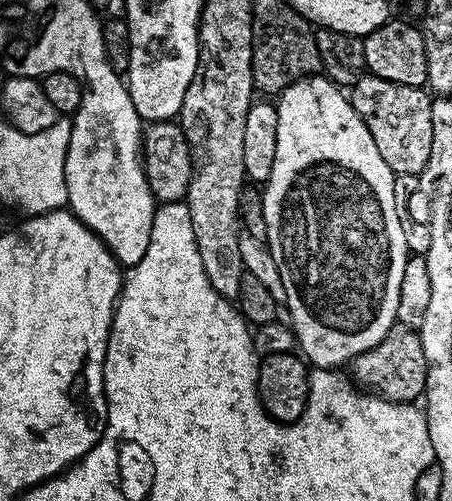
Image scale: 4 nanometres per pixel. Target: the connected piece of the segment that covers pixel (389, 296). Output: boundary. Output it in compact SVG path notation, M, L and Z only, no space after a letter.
M325 74L311 75L309 79L298 79L290 87L285 87L277 100L278 124L276 125L276 161L272 161L272 173L261 188L264 205L264 225L266 226L265 246L270 248L276 266L280 268L280 281L284 281L286 294L285 310L290 310L297 346L301 354L318 369L338 369L341 363L349 364L357 355L372 349L394 326L400 305L400 281L404 278L404 265L408 258L404 229L400 229L400 217L396 217L395 174L388 169L388 161L380 157L368 125L360 121L356 109L350 103L347 92L327 78Z

